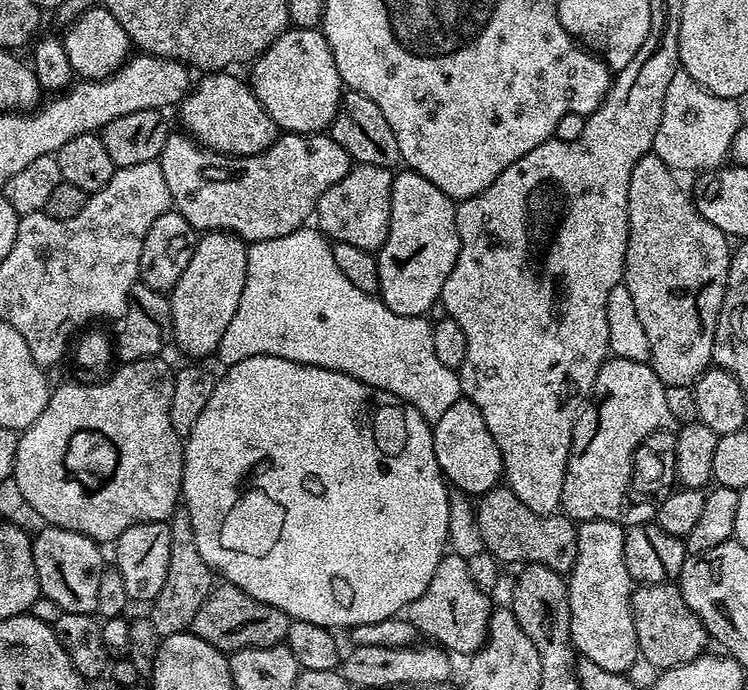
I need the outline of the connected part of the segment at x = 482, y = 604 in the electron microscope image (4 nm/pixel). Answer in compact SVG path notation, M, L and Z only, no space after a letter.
M445 554L438 562L438 570L434 570L434 578L430 578L430 586L422 590L414 602L410 602L403 610L403 617L409 620L421 637L429 636L429 641L449 653L477 652L490 633L488 623L492 618L494 604L488 601L489 593L480 588L470 578L468 561L463 556Z

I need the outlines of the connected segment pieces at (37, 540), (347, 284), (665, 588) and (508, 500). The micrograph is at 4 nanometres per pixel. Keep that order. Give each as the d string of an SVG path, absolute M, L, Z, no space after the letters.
M44 526L40 533L35 533L32 553L40 579L40 591L58 602L61 612L96 612L98 586L106 567L100 548L97 541L69 528Z
M312 226L282 234L282 238L254 240L248 244L246 286L242 286L242 298L238 298L238 310L234 310L230 326L226 326L226 334L222 334L219 356L224 366L255 356L273 356L345 372L364 384L402 398L429 422L442 418L454 402L462 399L457 369L442 366L442 362L438 362L438 354L434 354L432 324L424 316L394 314L379 295L358 290L358 286L354 286L338 266L334 266L328 237Z
M675 583L645 584L632 594L632 617L636 631L636 647L642 660L653 664L656 670L677 668L686 662L694 662L705 655L710 637L704 623L686 606L679 587Z
M507 486L491 488L489 492L485 492L475 501L474 507L478 522L478 534L482 534L484 551L496 557L501 565L541 564L542 566L550 566L550 570L561 574L571 573L578 554L578 538L576 537L577 525L567 516L538 514L534 510L530 510L530 506L526 506L526 502L522 502L522 498L518 498L518 494L514 494L514 490L510 490Z

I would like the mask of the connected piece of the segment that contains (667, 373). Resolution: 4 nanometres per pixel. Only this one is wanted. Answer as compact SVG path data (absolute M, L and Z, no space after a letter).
M655 154L641 155L636 161L634 170L630 174L630 194L628 195L628 245L626 246L626 262L624 263L624 283L630 290L630 298L634 298L634 306L638 309L638 318L646 330L646 339L650 341L650 361L652 369L658 374L658 378L666 386L692 386L695 385L696 379L705 372L712 364L712 351L714 350L714 334L718 326L718 318L722 310L724 295L728 289L728 267L732 261L730 255L729 237L724 235L714 222L706 222L702 214L696 209L693 197L687 196L680 189L680 184L676 181L677 173L673 169L666 167L662 158Z

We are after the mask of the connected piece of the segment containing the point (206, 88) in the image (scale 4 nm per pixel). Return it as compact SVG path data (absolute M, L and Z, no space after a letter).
M216 70L211 74L201 75L204 77L197 84L195 81L194 87L178 105L180 120L184 123L182 128L196 143L204 145L212 152L222 152L225 156L256 156L272 145L278 135L278 129L268 111L258 102L251 87L245 81L243 84L238 77L231 76L232 74L228 70Z

